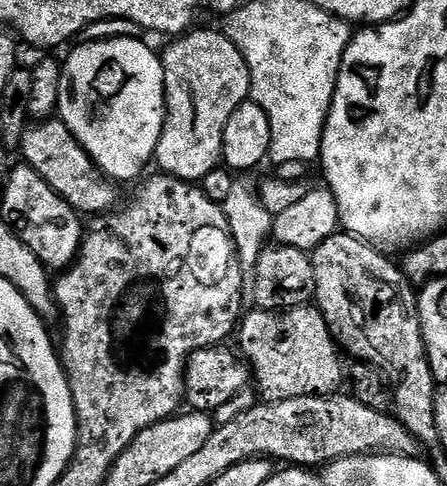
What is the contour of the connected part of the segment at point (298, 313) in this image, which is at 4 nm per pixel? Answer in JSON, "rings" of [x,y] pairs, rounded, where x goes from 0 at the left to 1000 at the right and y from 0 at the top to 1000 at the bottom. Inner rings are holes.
{"rings":[[[707,628],[624,640],[568,634],[537,656],[537,683],[537,726],[562,763],[573,809],[591,825],[622,827],[698,811],[734,815],[765,800],[767,753],[763,761],[763,737],[754,730],[758,712]]]}

